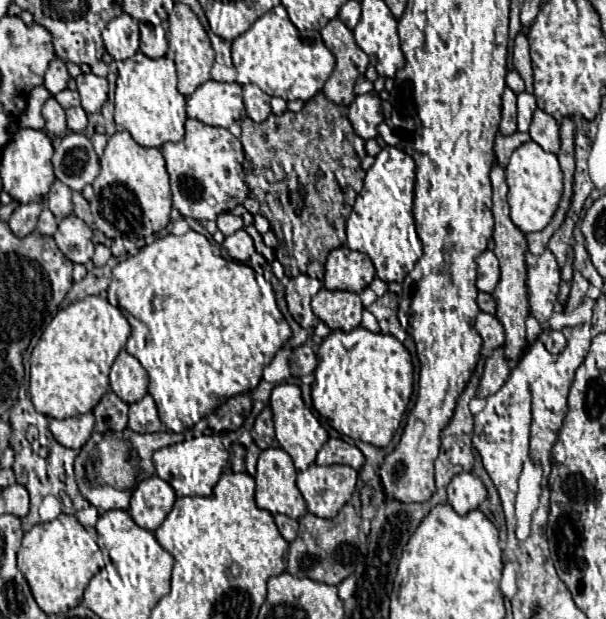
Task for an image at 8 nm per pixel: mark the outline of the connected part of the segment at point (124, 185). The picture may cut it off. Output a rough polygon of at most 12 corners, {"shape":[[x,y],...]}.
{"shape":[[109,139],[93,181],[93,225],[109,239],[169,223],[159,149]]}

